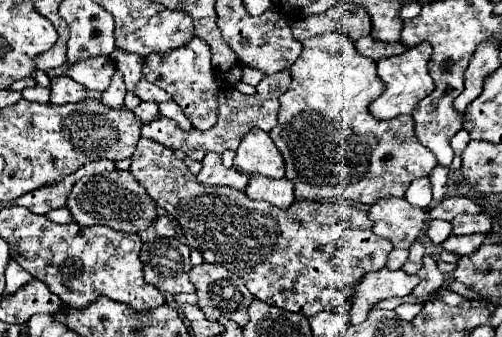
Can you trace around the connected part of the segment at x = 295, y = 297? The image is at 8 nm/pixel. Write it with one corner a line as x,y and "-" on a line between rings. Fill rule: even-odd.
140,139
132,155
130,173
156,201
158,207
178,217
178,225
192,249
198,249
206,263
218,263
230,273
244,279
248,291
274,307
294,311
312,317
320,311
334,311
338,305
352,299
356,285
366,273
380,271
386,267
386,257
394,249
390,241
372,233
372,221
366,211
348,203
318,203
318,201
296,201
288,209
280,209
262,201
244,197
242,191
228,187
200,185
196,177
186,169
184,161
174,157
174,151
148,139

